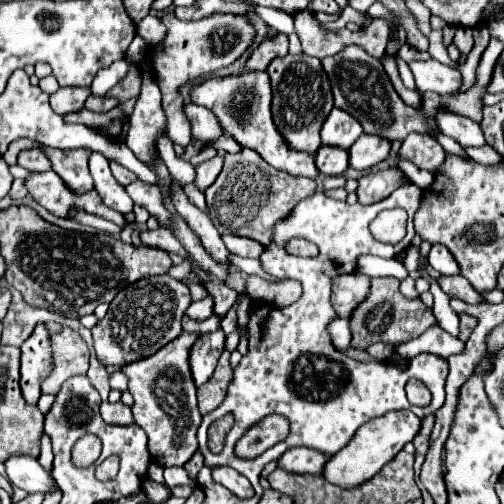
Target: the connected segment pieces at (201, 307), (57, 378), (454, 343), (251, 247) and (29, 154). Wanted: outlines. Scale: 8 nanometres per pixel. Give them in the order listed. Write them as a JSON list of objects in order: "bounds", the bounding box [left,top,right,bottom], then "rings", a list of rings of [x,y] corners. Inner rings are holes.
[{"bounds":[187,296,213,320],"rings":[[[207,296],[205,300],[199,300],[199,302],[193,302],[189,308],[187,308],[187,314],[193,318],[193,320],[207,320],[211,314],[213,314],[213,298]]]},{"bounds":[41,322,90,394],"rings":[[[47,322],[45,326],[51,338],[53,370],[41,384],[41,390],[45,394],[57,394],[67,378],[87,373],[90,352],[77,332],[55,322]]]},{"bounds":[395,326,465,358],"rings":[[[435,326],[435,328],[429,328],[427,332],[423,332],[419,338],[415,338],[407,344],[401,344],[399,348],[395,348],[395,352],[401,356],[409,356],[409,358],[413,358],[421,352],[431,352],[431,354],[439,354],[439,356],[447,358],[451,354],[463,352],[463,346],[465,346],[465,342],[459,342],[451,334],[447,334],[445,330]]]},{"bounds":[223,234,263,258],"rings":[[[225,234],[225,236],[223,236],[223,242],[225,242],[227,250],[229,250],[231,254],[237,254],[237,256],[259,258],[261,252],[263,252],[263,244],[259,244],[257,240],[251,240],[251,238],[241,238],[241,236]]]},{"bounds":[17,148,51,172],"rings":[[[37,148],[35,150],[23,150],[18,156],[17,163],[19,166],[31,170],[31,172],[47,172],[47,170],[51,170],[51,162]],[[35,166],[45,166],[45,168],[35,168]]]}]

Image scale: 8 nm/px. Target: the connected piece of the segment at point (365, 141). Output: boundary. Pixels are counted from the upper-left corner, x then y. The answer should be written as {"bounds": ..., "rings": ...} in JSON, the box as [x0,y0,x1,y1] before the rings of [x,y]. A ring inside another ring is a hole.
{"bounds":[349,134,391,170],"rings":[[[363,134],[351,148],[349,148],[349,166],[355,170],[367,170],[381,160],[387,158],[391,144],[379,136]]]}

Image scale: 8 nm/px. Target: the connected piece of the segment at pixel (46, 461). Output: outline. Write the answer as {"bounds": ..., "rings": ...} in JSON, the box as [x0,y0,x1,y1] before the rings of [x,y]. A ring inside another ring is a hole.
{"bounds":[38,434,53,471],"rings":[[[44,434],[40,441],[40,455],[38,461],[41,466],[47,471],[51,470],[53,467],[53,451],[50,438]]]}

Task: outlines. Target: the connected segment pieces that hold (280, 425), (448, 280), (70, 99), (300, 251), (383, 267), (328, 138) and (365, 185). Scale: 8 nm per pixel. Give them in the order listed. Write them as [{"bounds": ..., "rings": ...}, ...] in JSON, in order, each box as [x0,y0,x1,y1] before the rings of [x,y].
[{"bounds":[235,414,289,460],"rings":[[[269,414],[243,434],[235,445],[235,454],[245,460],[257,458],[267,448],[283,442],[287,434],[289,434],[289,420],[281,414]]]},{"bounds":[439,276,485,304],"rings":[[[441,276],[439,278],[439,286],[443,288],[443,292],[451,298],[459,298],[467,304],[481,304],[485,302],[483,296],[463,278],[463,276]]]},{"bounds":[49,88,91,116],"rings":[[[59,88],[55,94],[51,94],[49,102],[57,114],[65,116],[69,112],[81,110],[89,94],[91,94],[89,88]]]},{"bounds":[285,238,317,256],"rings":[[[292,238],[285,246],[287,253],[295,256],[315,256],[317,246],[303,238]]]},{"bounds":[357,256,407,280],"rings":[[[361,256],[357,264],[357,272],[367,274],[367,276],[395,276],[399,280],[407,278],[407,270],[399,260],[385,260],[377,256]]]},{"bounds":[321,108,363,150],"rings":[[[333,108],[321,128],[321,142],[325,146],[337,146],[347,150],[361,134],[363,134],[363,128],[359,126],[357,120],[353,120],[351,114],[339,108]]]},{"bounds":[357,168,399,204],"rings":[[[387,168],[381,172],[371,172],[359,178],[357,198],[359,204],[375,204],[387,198],[399,186],[399,170]]]}]

